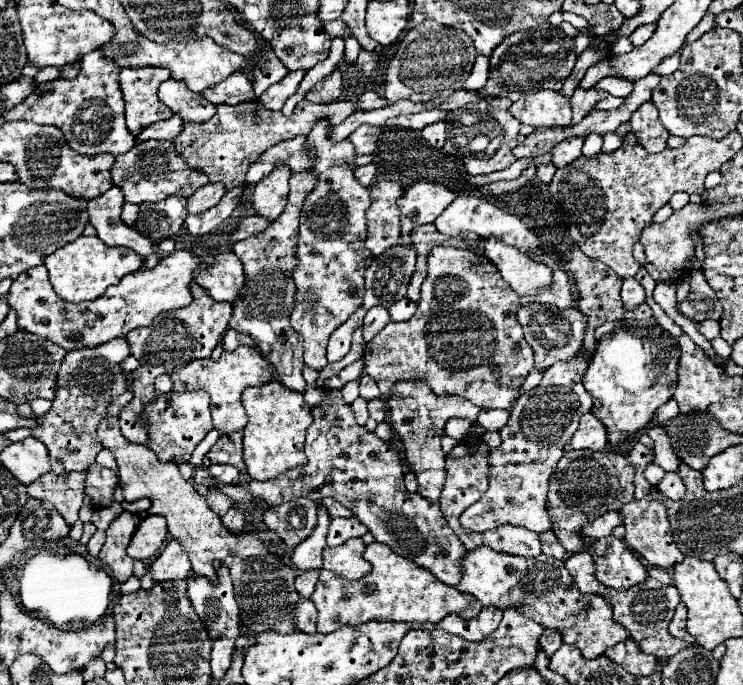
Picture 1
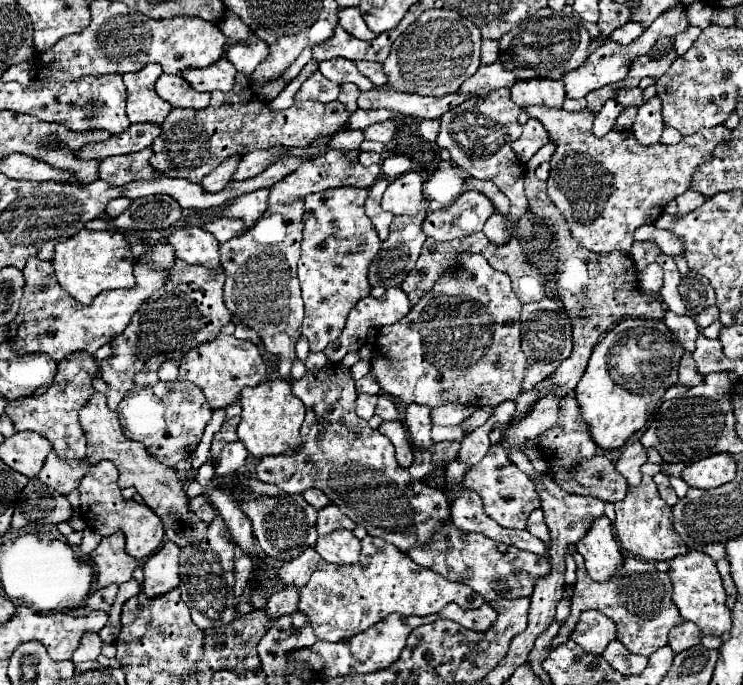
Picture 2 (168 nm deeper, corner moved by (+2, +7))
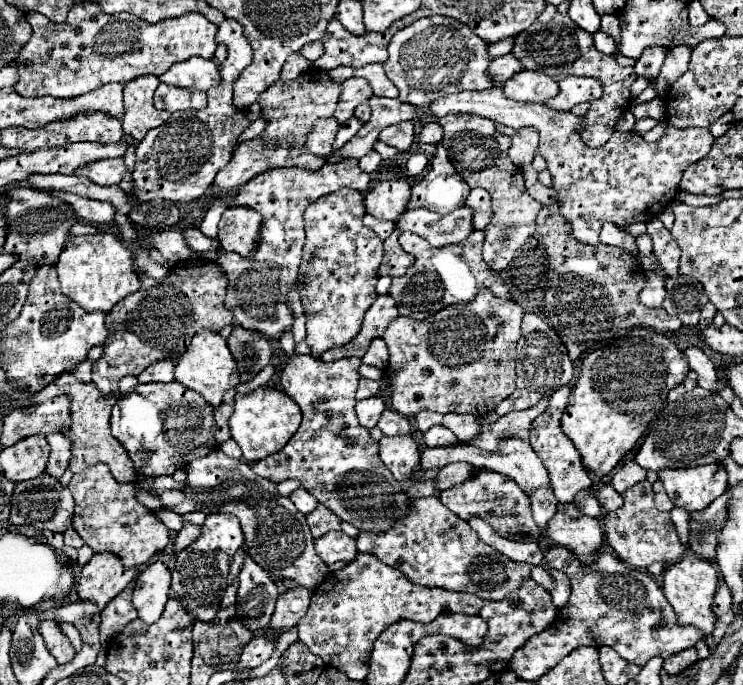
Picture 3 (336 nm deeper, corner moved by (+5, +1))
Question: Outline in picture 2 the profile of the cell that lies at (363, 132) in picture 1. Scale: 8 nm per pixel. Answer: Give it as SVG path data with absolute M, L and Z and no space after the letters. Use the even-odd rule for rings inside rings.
M387 120L387 122L379 122L379 124L371 124L369 128L363 130L365 140L377 140L377 142L389 142L395 134L395 122Z

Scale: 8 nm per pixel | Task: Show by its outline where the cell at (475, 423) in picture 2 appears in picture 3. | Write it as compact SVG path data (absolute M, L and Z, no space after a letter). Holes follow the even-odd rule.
M528 312L522 318L522 338L518 340L518 360L516 360L516 372L518 372L518 388L516 392L498 404L496 412L498 416L504 416L514 410L526 410L538 404L544 398L550 398L560 386L570 384L574 378L574 366L568 358L566 346L562 344L560 336L554 334L548 320L544 316Z

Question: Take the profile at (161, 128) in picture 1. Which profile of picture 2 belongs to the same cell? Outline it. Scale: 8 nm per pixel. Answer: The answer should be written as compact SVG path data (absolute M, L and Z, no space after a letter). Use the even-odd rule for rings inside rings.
M131 124L127 132L123 132L121 136L111 136L107 142L101 144L91 144L85 150L77 152L77 156L83 160L91 160L91 158L103 160L105 156L143 150L151 146L151 140L155 140L155 136L159 136L159 128L161 126L157 124Z

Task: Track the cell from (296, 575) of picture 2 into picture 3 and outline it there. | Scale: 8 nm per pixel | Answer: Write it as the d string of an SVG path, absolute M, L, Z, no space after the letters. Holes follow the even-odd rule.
M298 586L294 590L286 590L276 602L276 612L272 614L272 622L266 628L266 636L294 628L296 622L304 618L304 614L308 612L308 606L310 606L308 588Z

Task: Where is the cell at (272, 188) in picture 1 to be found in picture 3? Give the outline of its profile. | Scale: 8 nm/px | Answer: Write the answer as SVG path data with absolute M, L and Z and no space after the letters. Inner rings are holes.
M230 206L220 218L218 224L218 242L226 252L236 252L244 258L250 258L256 252L256 242L260 240L262 216L244 206Z

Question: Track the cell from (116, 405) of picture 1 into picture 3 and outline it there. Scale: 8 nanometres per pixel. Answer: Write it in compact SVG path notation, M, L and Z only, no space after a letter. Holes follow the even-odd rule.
M90 360L82 362L82 364L76 366L76 370L72 370L72 372L74 372L74 376L76 376L78 380L82 380L82 382L92 382L92 380L90 380L90 376L92 376L92 362L90 362Z

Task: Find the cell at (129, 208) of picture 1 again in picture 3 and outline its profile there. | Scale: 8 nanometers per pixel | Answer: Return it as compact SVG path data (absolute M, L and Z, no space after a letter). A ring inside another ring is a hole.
M58 192L56 194L64 204L72 206L76 210L76 214L90 222L90 224L104 224L114 220L114 206L110 206L108 202L98 202L98 200L90 200L90 198L80 198L78 194L68 194L68 192Z

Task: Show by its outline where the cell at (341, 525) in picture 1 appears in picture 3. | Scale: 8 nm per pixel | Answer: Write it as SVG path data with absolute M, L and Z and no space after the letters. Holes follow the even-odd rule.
M318 504L312 514L306 514L306 520L314 538L320 538L330 530L340 530L340 518L332 514L324 504Z

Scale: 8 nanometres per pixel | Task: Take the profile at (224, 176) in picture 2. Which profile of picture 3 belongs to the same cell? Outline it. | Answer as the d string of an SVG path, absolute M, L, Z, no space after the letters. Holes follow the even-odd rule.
M312 68L304 74L300 74L300 78L294 78L290 82L282 82L282 80L274 82L258 98L262 116L266 118L264 134L260 134L236 148L228 166L224 166L224 170L220 170L216 174L212 192L220 192L220 190L226 192L226 190L238 188L238 186L246 184L248 180L252 180L254 176L268 172L272 168L298 166L304 170L320 170L326 164L326 158L304 150L304 142L318 118L332 116L332 112L338 104L340 92L342 92L342 84L332 82L332 78L328 78L328 72L322 72L318 68Z

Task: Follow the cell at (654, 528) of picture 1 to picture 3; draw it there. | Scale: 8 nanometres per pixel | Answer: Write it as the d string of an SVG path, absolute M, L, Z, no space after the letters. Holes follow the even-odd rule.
M648 480L628 488L622 498L624 506L604 516L604 538L624 562L634 568L646 568L654 562L676 562L686 554L686 548L678 540L670 514L656 510L652 500L652 484Z

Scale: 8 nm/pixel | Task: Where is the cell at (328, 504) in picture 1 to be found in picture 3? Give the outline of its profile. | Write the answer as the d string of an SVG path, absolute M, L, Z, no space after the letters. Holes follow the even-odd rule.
M304 488L294 490L294 492L290 494L290 500L292 500L294 506L298 508L298 512L302 512L302 514L308 514L308 512L312 512L312 510L318 506L316 498L312 498L312 494L308 494L308 490L304 490Z

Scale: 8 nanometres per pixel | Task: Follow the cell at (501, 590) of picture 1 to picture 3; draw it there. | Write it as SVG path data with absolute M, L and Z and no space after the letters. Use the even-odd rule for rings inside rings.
M436 496L410 500L408 514L398 518L392 528L380 534L360 532L356 542L358 552L374 554L390 568L400 570L414 584L468 592L482 600L502 600L528 580L532 570L532 564L514 562L498 550L492 550L492 546L480 542L480 536L468 522L452 514Z

